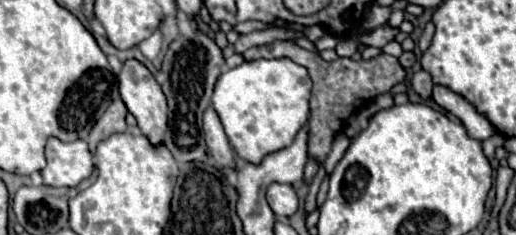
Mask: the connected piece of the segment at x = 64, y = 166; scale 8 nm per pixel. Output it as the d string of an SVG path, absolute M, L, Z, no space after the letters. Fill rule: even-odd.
M55 137L45 147L47 167L41 171L43 183L49 187L77 187L93 173L93 157L83 139L63 143Z

